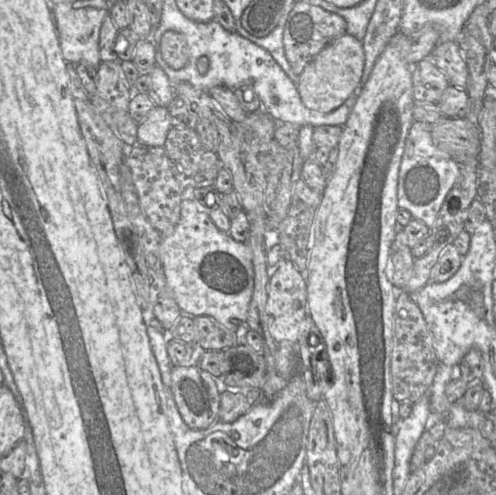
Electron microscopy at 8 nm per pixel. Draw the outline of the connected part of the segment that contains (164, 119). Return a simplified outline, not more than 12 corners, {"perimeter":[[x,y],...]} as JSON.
{"perimeter":[[155,105],[138,123],[136,144],[163,147],[171,127]]}

